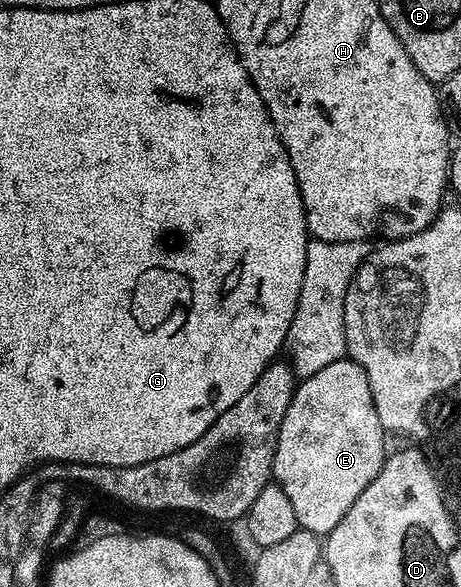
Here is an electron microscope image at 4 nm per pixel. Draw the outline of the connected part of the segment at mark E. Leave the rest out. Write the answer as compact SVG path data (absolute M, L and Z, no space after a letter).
M345 356L334 364L326 364L322 372L314 372L297 385L292 393L290 408L286 408L286 416L282 416L282 428L274 448L272 482L286 492L301 531L312 536L327 536L338 520L350 512L350 504L362 496L366 484L370 484L382 468L386 457L384 437L385 428L378 420L374 396L370 396L370 380L366 380L366 372L362 372L362 368L351 358Z

